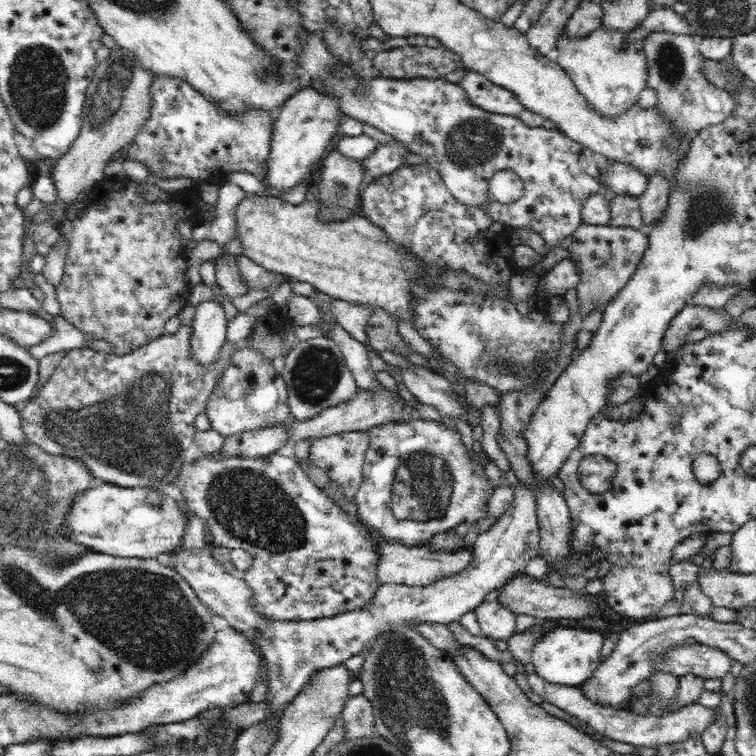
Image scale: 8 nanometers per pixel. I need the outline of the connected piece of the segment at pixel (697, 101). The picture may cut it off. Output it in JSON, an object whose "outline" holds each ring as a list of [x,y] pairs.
{"outline":[[[653,32],[645,41],[649,60],[649,87],[657,91],[658,105],[674,121],[676,129],[698,133],[702,129],[726,122],[736,116],[738,102],[724,90],[711,86],[700,73],[703,56],[697,40],[688,36]]]}

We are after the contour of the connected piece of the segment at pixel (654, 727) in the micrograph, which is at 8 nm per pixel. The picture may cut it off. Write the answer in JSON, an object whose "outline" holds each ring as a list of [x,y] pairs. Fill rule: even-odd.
{"outline":[[[536,673],[527,675],[527,680],[532,692],[539,694],[544,701],[554,704],[554,706],[566,713],[570,713],[579,722],[589,725],[594,731],[599,732],[599,734],[608,739],[634,744],[634,746],[652,747],[652,744],[656,744],[656,742],[684,740],[690,730],[697,730],[701,733],[704,728],[707,728],[715,714],[714,709],[706,708],[696,702],[686,706],[686,708],[682,708],[682,710],[678,710],[678,712],[652,716],[645,712],[632,712],[622,710],[617,706],[596,704],[590,701],[588,697],[584,697],[584,693],[578,689],[578,686],[552,684],[540,678],[540,675]]]}

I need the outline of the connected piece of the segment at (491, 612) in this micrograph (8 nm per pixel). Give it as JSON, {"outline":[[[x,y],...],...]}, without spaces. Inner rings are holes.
{"outline":[[[484,600],[475,610],[482,635],[490,640],[508,642],[515,635],[516,614],[500,600],[488,602]]]}

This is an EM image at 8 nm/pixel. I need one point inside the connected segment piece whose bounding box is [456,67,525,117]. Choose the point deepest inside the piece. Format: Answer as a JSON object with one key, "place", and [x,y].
{"place":[481,92]}

